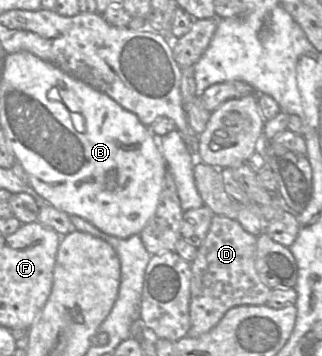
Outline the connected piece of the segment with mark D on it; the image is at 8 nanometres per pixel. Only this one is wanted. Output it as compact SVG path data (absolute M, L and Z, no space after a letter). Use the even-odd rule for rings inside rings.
M213 216L209 231L191 263L191 325L187 336L198 337L209 332L235 306L267 304L271 289L256 270L256 249L257 237L248 233L236 219Z

